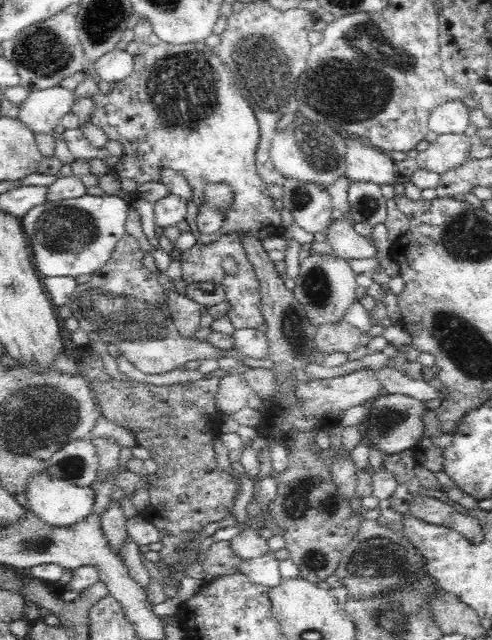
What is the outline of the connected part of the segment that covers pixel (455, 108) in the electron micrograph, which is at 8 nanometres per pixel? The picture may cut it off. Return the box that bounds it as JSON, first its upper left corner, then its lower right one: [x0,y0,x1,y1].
[428,99,470,136]

